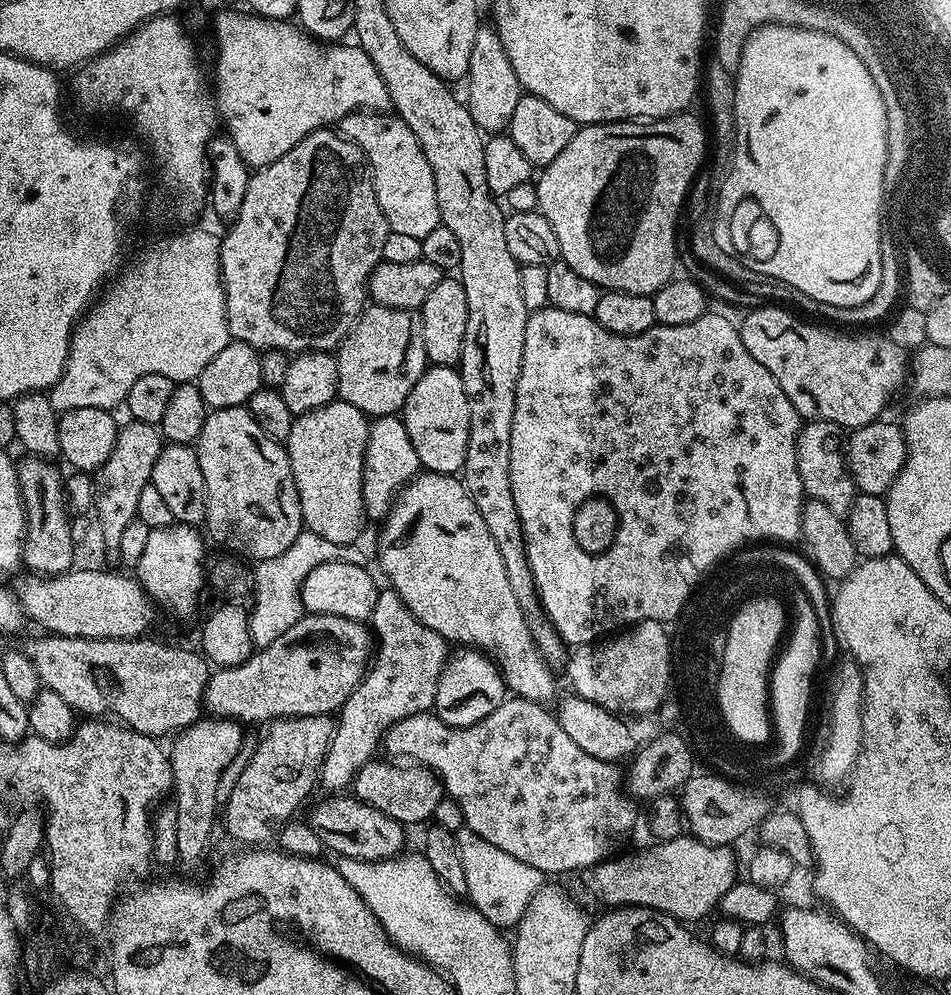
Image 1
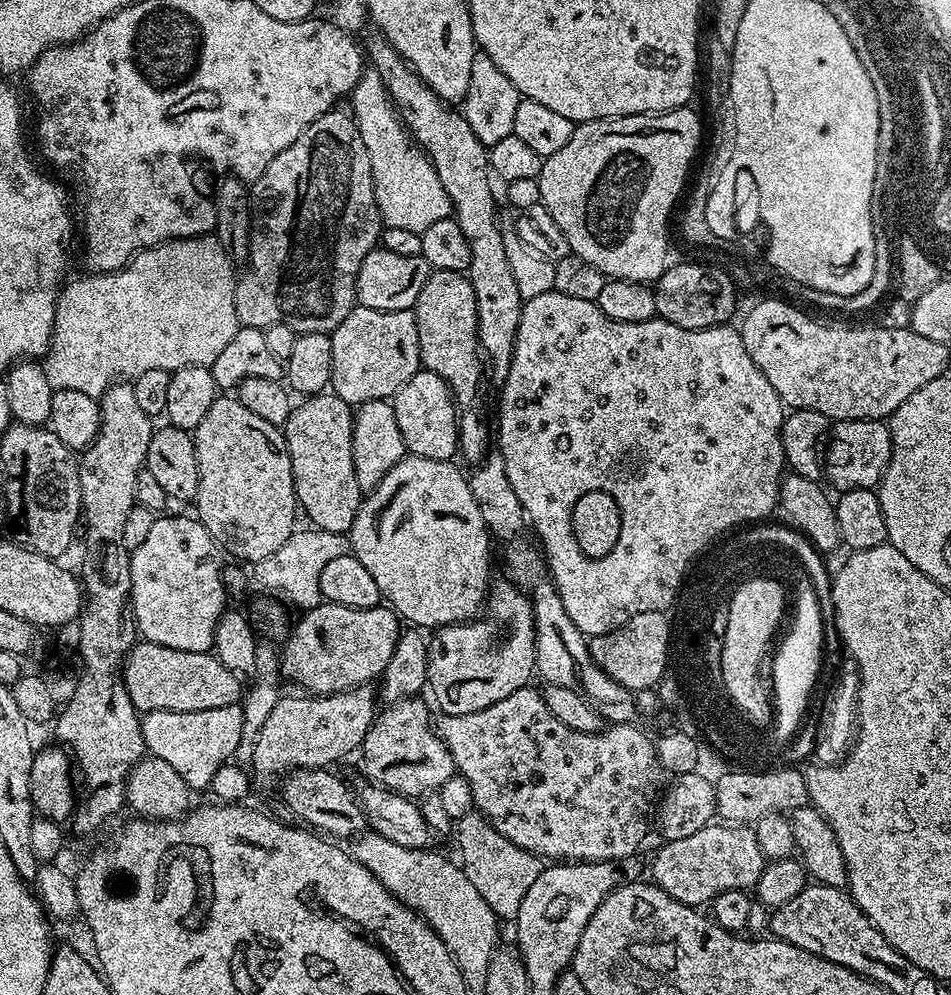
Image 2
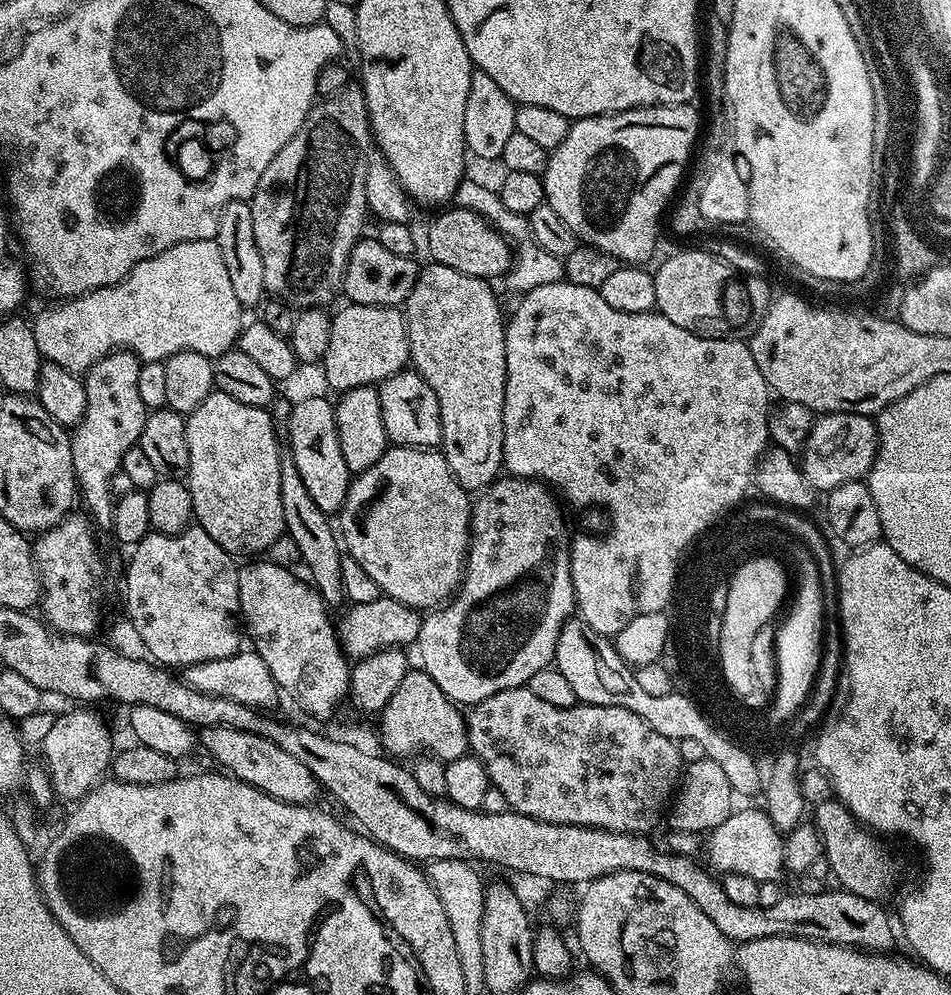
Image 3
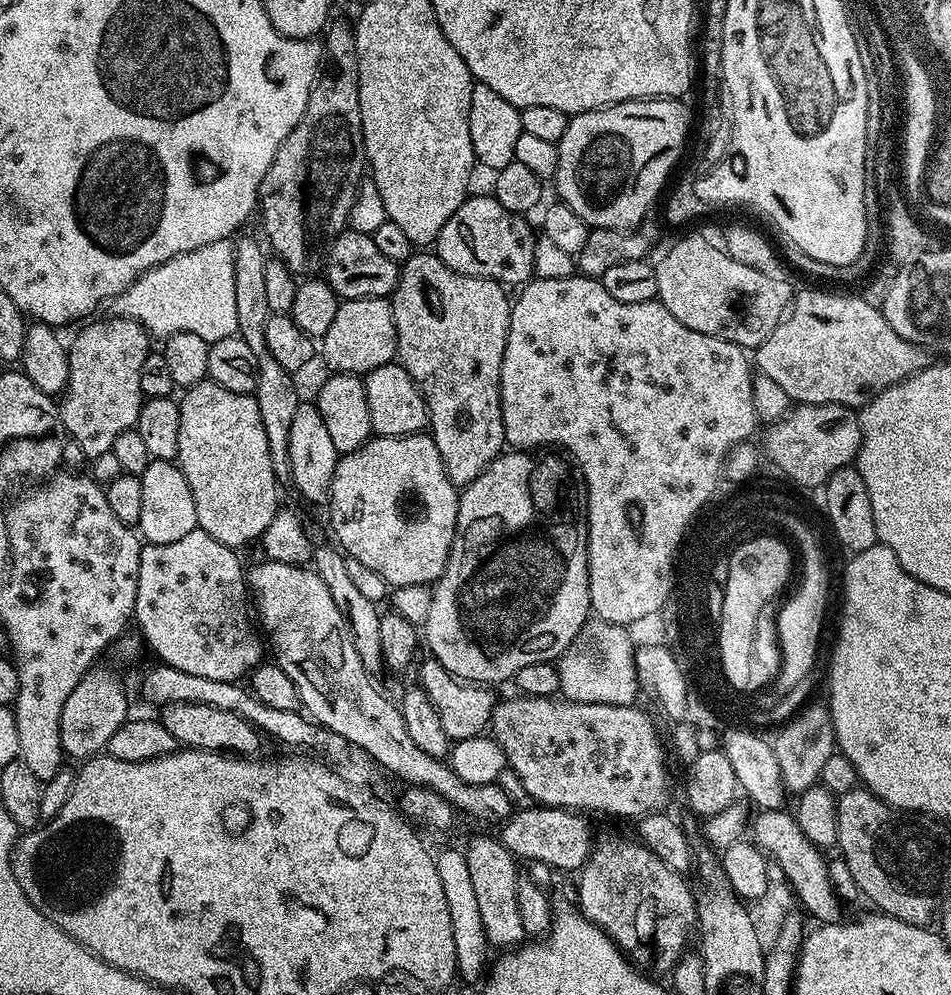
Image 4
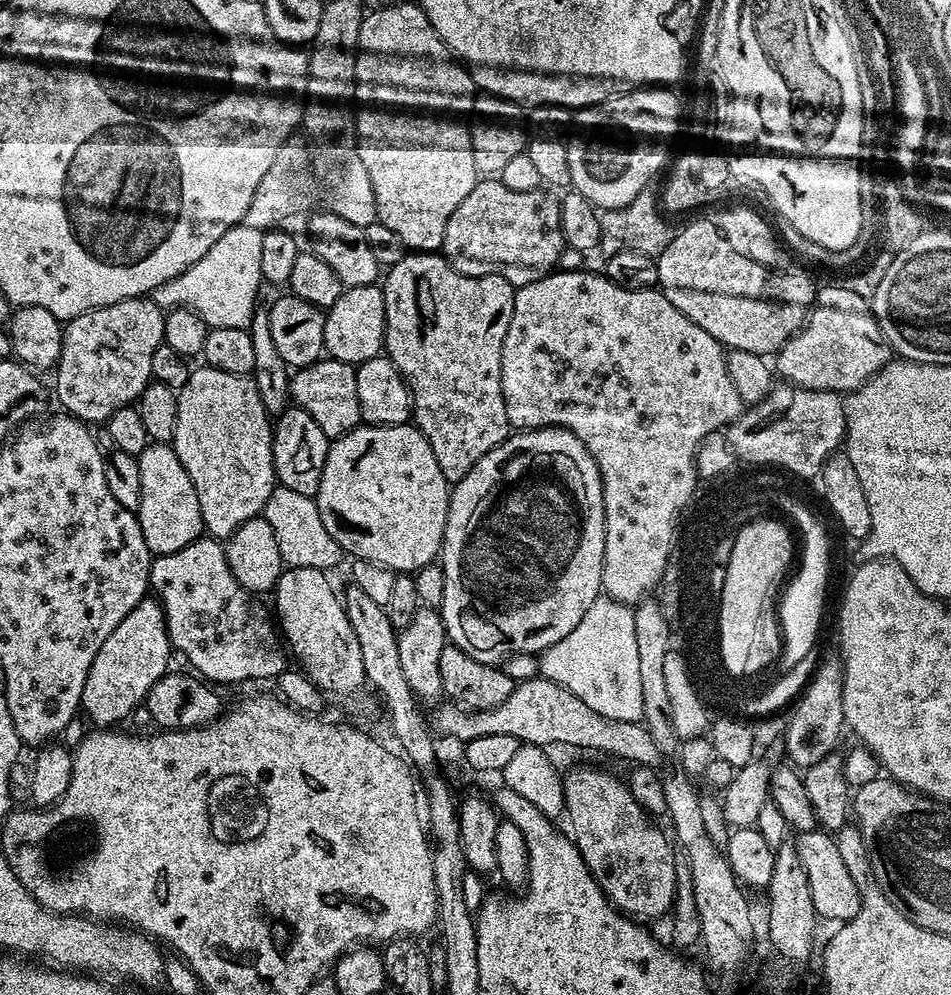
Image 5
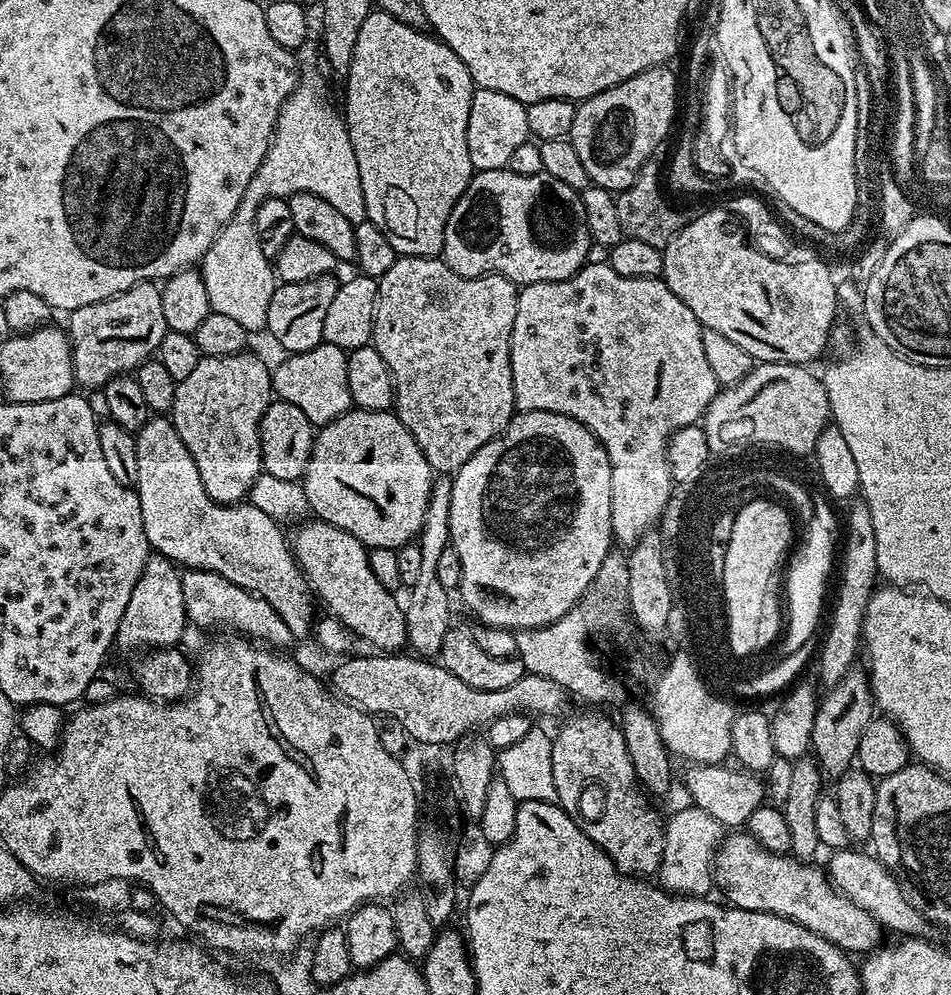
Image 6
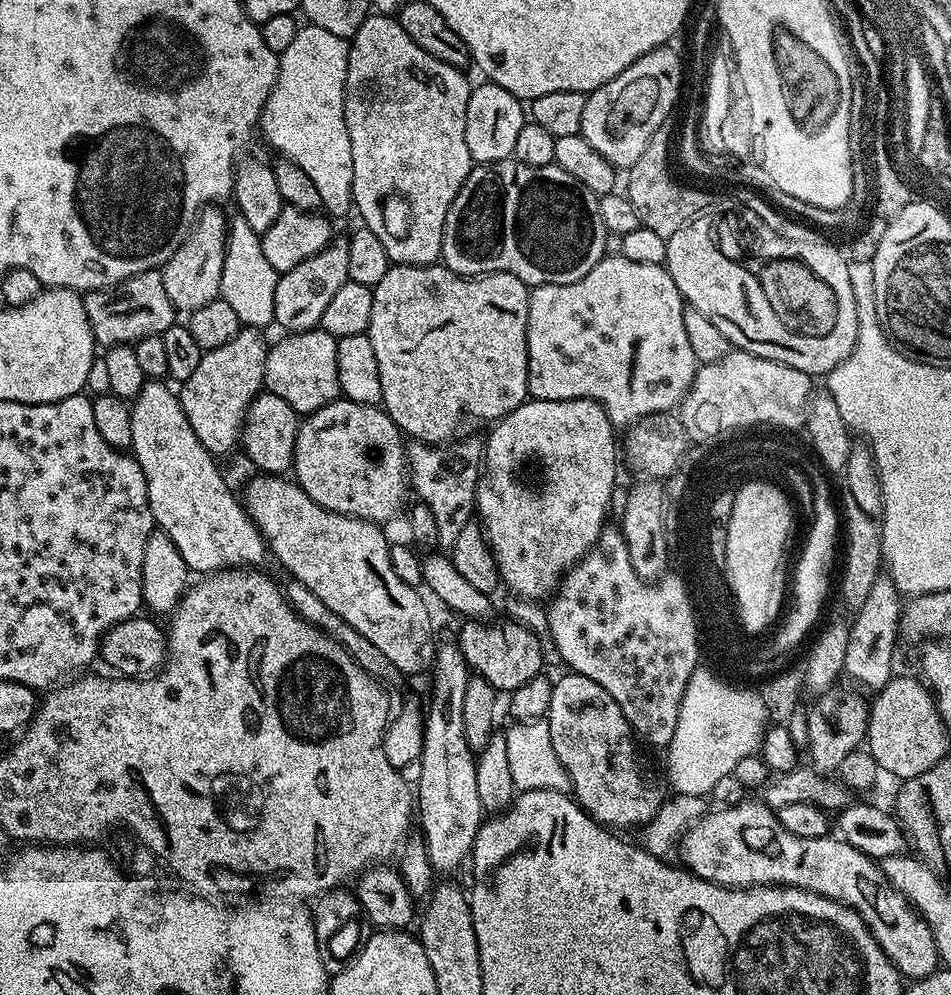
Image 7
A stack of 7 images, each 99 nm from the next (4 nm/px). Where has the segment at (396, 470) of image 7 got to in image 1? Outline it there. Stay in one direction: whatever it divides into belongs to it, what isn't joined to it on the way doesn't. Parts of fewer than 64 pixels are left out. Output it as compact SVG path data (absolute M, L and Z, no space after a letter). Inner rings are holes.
M421 471L399 493L384 526L380 532L380 545L376 548L380 555L380 568L388 575L387 583L399 593L410 611L453 645L482 650L500 669L504 687L512 696L521 696L543 705L554 699L557 673L545 662L544 655L534 642L529 617L524 617L525 605L518 602L510 586L502 554L494 538L490 538L490 530L486 530L486 522L482 514L478 514L478 506L474 506L465 490L463 479L442 472Z

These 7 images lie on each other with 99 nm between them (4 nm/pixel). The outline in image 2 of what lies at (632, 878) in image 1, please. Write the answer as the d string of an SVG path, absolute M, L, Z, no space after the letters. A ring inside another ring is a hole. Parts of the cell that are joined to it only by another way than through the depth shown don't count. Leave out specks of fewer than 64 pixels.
M711 822L688 838L661 845L652 860L651 879L663 892L670 894L670 898L683 904L708 906L723 892L755 889L758 878L764 873L766 857L758 846L755 831L748 826Z

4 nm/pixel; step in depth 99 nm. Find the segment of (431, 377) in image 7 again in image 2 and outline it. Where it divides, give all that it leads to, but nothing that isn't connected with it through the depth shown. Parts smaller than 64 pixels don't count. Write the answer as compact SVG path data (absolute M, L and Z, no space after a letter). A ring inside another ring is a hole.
M437 272L429 276L426 286L422 286L422 294L418 294L416 303L416 325L418 326L418 350L420 363L427 371L438 374L452 391L452 399L456 402L456 443L459 455L471 462L479 462L488 455L488 416L484 413L484 376L486 380L486 364L482 359L480 339L478 338L478 302L474 294L474 286L464 272Z

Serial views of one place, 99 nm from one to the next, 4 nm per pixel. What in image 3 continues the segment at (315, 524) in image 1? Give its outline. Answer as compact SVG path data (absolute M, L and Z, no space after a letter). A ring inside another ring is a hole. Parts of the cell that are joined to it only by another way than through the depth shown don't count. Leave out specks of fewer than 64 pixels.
M308 396L305 400L295 401L288 415L287 451L294 458L294 466L302 476L310 498L314 498L318 510L329 514L339 513L348 493L350 473L346 458L342 458L342 446L338 442L338 426L333 401L324 396Z

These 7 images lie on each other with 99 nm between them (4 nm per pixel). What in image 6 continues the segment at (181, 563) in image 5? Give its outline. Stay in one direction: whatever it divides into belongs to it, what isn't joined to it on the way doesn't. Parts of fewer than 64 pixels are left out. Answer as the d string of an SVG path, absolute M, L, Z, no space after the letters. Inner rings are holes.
M189 569L182 574L183 600L186 602L189 621L194 625L222 626L230 632L238 633L256 642L264 643L274 650L288 650L296 638L290 628L272 606L259 596L234 586L228 579L210 571Z

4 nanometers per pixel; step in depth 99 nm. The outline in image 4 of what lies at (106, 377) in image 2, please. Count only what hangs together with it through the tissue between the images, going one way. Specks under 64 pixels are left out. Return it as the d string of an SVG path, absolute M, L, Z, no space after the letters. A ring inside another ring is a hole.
M231 239L219 240L154 266L149 272L143 272L121 296L116 297L115 315L137 320L153 337L159 338L189 332L211 342L237 335L238 313L234 307L235 253Z

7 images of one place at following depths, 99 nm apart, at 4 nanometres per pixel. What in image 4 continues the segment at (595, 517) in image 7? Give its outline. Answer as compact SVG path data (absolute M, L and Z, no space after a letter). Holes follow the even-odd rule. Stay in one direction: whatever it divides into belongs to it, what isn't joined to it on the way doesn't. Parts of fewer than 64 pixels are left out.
M508 450L497 456L485 472L478 474L478 478L474 478L474 482L467 484L460 492L454 542L450 546L446 566L432 588L430 615L422 625L422 640L423 643L424 640L428 643L428 648L432 651L429 652L431 659L446 666L446 670L450 670L450 674L457 676L459 680L485 686L497 686L503 680L511 681L523 668L535 663L556 662L585 631L592 612L588 577L588 506L581 485L572 481L572 472L574 476L573 465L555 451Z

